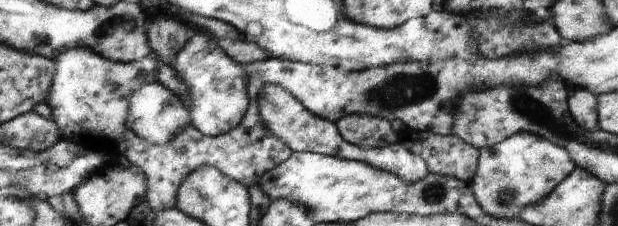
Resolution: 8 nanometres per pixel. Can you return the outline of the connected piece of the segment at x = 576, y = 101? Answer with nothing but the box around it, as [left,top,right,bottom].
[567,88,599,131]

